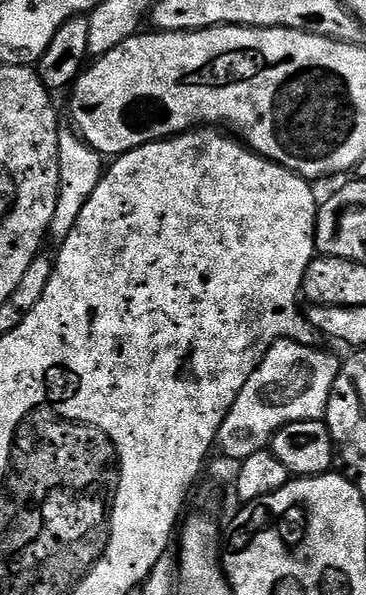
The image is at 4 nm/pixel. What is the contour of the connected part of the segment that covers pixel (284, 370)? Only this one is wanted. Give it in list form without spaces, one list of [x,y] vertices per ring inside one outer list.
[[[275,341],[273,347],[269,347],[253,375],[249,375],[245,387],[241,387],[241,395],[237,395],[237,403],[233,403],[225,423],[221,423],[217,449],[222,456],[244,461],[249,459],[249,455],[264,452],[270,446],[272,436],[281,427],[298,421],[323,421],[326,418],[329,395],[333,391],[341,361],[333,354],[315,347],[314,344],[301,341]]]

